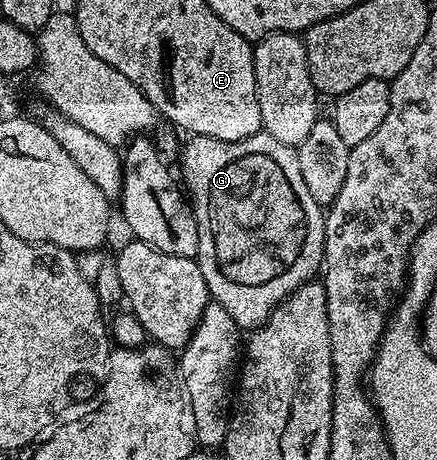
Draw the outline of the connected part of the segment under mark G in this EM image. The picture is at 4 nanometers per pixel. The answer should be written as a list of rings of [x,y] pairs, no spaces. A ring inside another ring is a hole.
[[[260,131],[249,138],[241,138],[237,142],[218,140],[208,136],[192,135],[191,140],[183,148],[183,180],[186,195],[189,197],[192,212],[195,213],[197,222],[197,238],[199,239],[199,269],[205,278],[207,295],[212,301],[221,306],[229,313],[229,318],[237,322],[241,330],[254,330],[262,328],[263,323],[273,314],[273,310],[280,302],[292,296],[301,285],[308,280],[316,279],[323,262],[323,243],[325,243],[325,212],[317,202],[309,195],[309,190],[301,178],[301,166],[299,165],[299,153],[292,145],[285,142],[277,142],[268,132]]]

